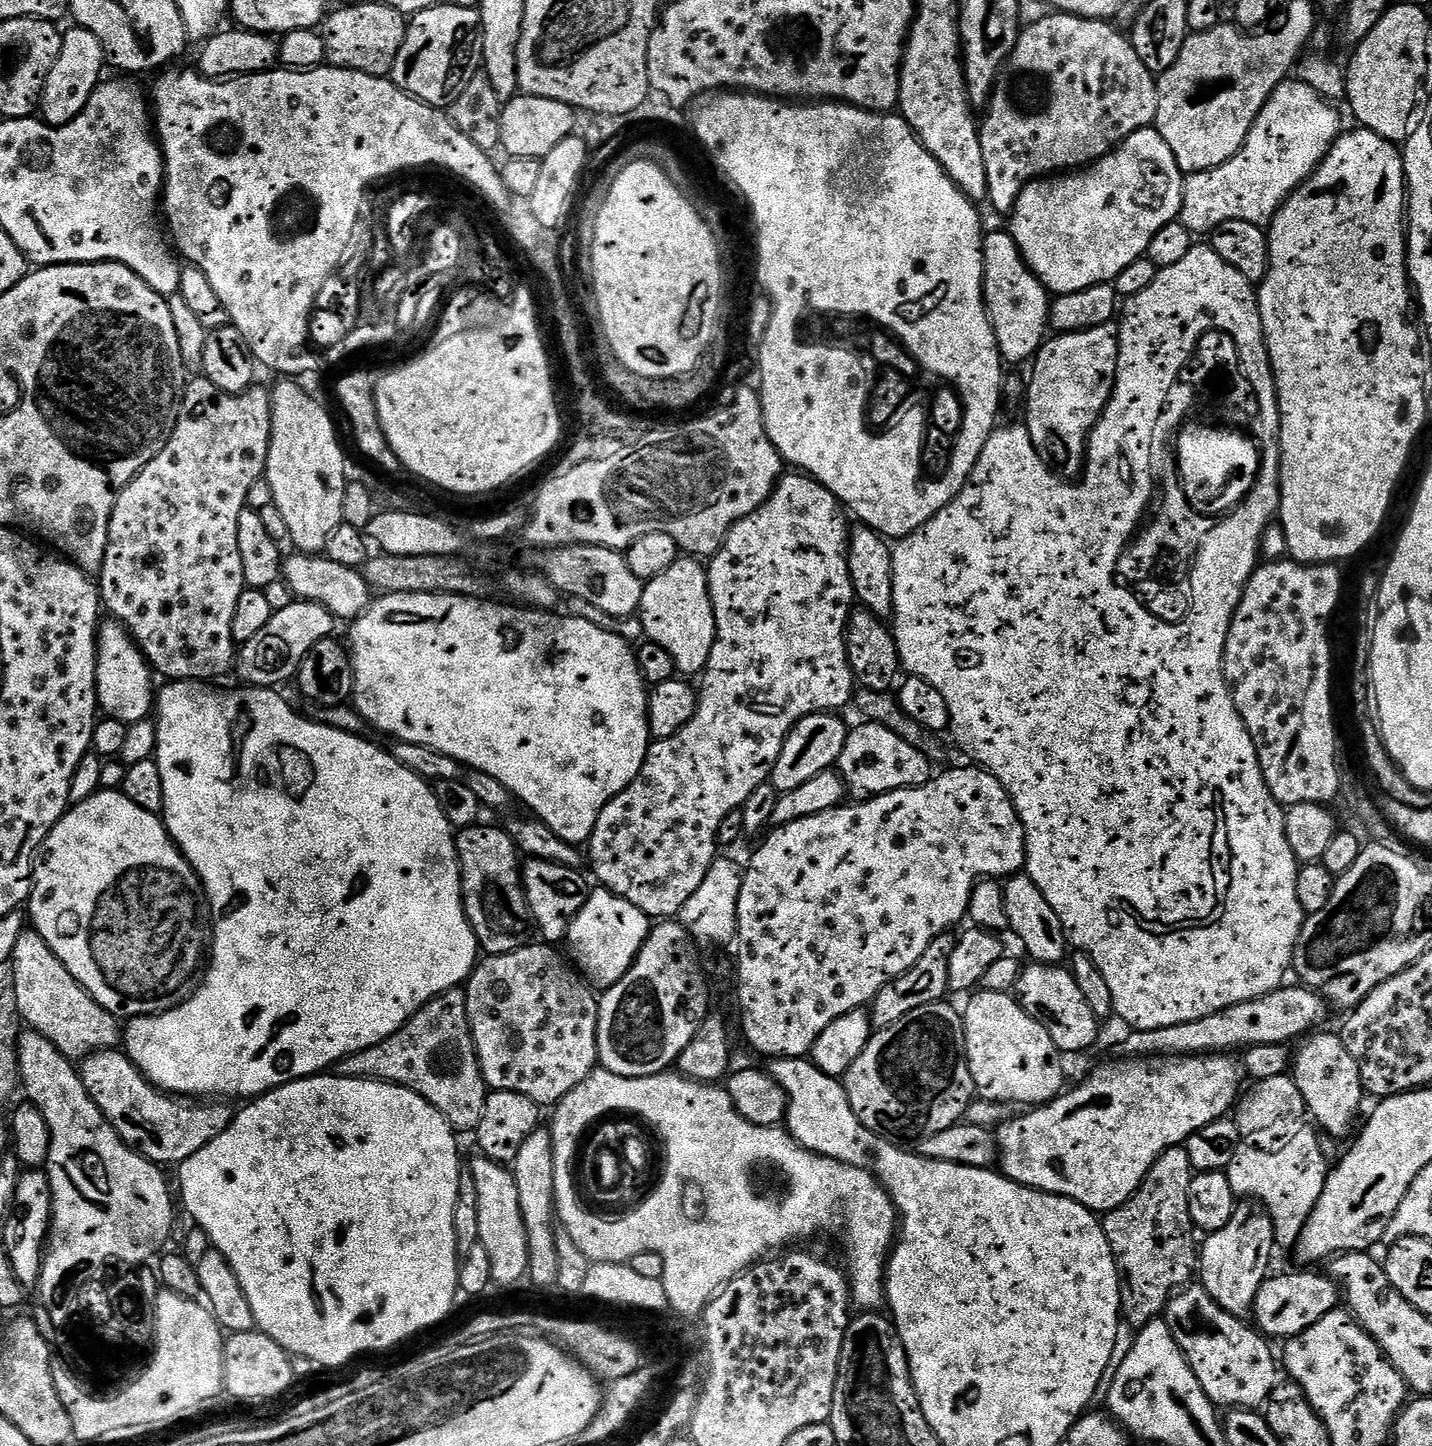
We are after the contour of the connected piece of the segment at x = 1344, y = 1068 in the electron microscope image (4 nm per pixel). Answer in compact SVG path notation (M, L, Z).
M1328 1030L1309 1035L1299 1045L1301 1048L1294 1052L1294 1059L1290 1064L1290 1075L1296 1081L1298 1090L1302 1090L1309 1117L1313 1121L1316 1119L1315 1127L1325 1137L1328 1135L1340 1140L1343 1136L1353 1135L1352 1127L1356 1124L1360 1103L1366 1100L1366 1091L1360 1081L1358 1065L1355 1064L1354 1058L1350 1058L1350 1050L1346 1050L1339 1035L1332 1033L1331 1036L1324 1031Z

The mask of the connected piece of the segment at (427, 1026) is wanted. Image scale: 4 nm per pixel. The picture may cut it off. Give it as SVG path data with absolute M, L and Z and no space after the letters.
M463 987L446 990L441 996L426 1002L397 1032L390 1034L390 1038L378 1042L378 1046L370 1046L366 1050L358 1050L358 1054L345 1056L334 1065L334 1072L335 1075L351 1080L381 1080L383 1084L402 1086L430 1102L430 1106L434 1106L434 1110L438 1110L438 1114L442 1114L449 1126L460 1134L471 1133L480 1125L482 1110L486 1110L490 1091L478 1062Z

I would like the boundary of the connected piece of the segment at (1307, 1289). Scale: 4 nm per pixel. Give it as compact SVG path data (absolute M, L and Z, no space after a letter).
M1300 1270L1304 1272L1284 1272L1281 1276L1276 1274L1269 1275L1264 1281L1264 1285L1258 1290L1258 1298L1254 1298L1252 1316L1257 1329L1265 1337L1273 1338L1277 1336L1280 1342L1290 1336L1302 1334L1318 1318L1326 1318L1326 1314L1337 1311L1338 1305L1342 1300L1342 1289L1331 1275L1324 1276L1320 1270Z

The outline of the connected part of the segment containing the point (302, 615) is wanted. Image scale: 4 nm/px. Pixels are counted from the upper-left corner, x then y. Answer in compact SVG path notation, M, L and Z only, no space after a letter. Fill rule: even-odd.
M297 599L296 604L288 604L285 608L277 607L272 613L270 622L266 622L266 630L250 638L250 642L239 645L234 665L235 675L240 675L245 685L254 688L275 689L276 684L284 684L297 675L300 664L315 644L333 635L334 618L321 604L309 600Z

